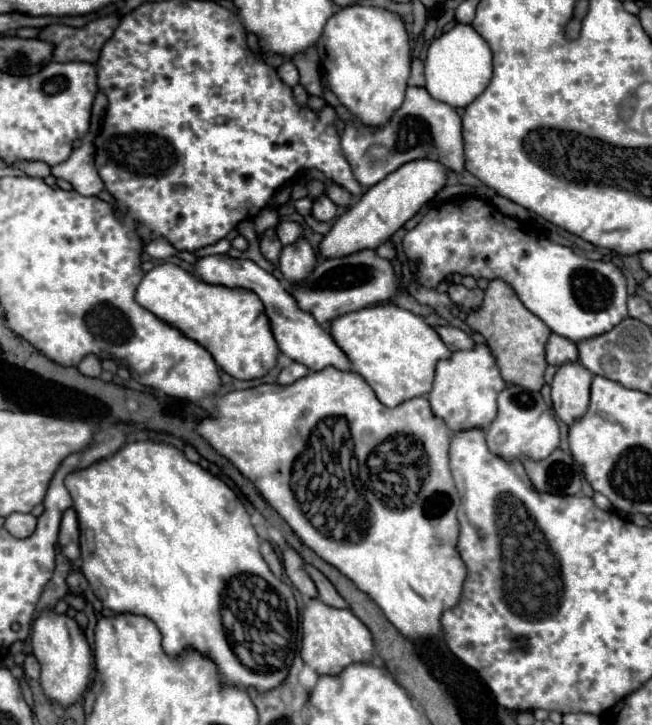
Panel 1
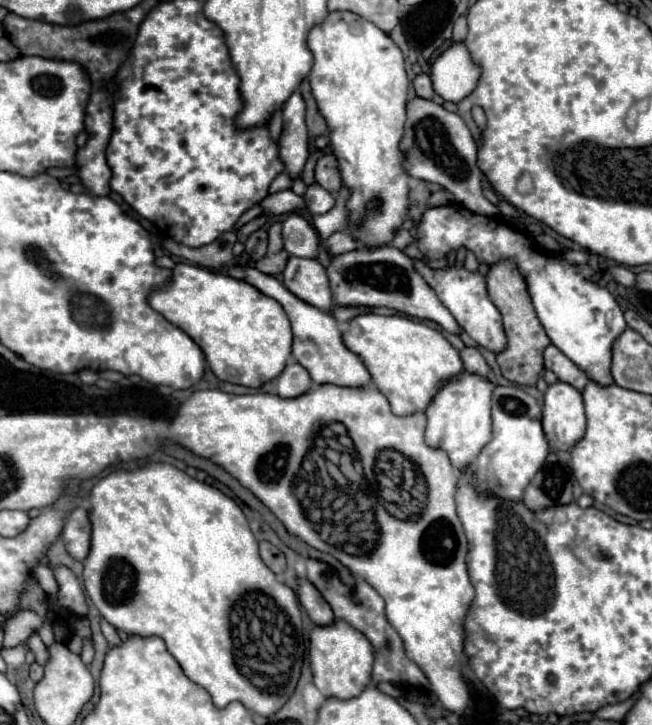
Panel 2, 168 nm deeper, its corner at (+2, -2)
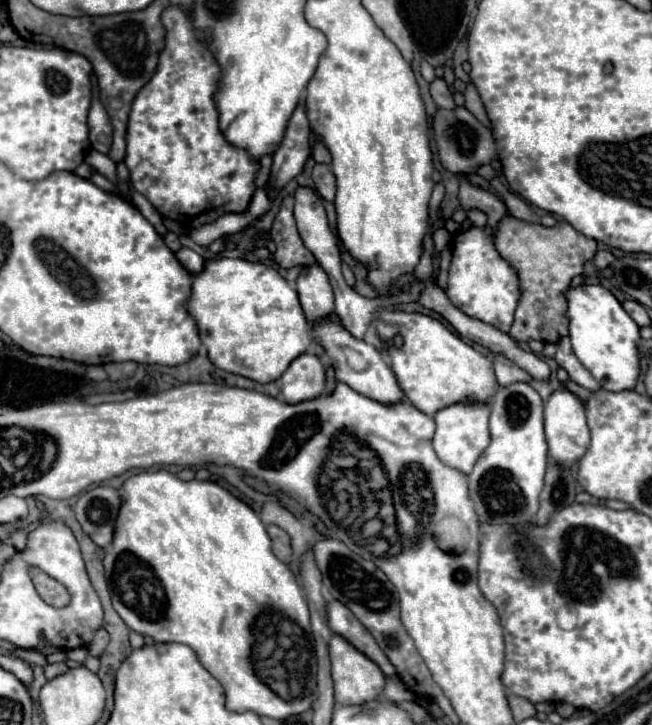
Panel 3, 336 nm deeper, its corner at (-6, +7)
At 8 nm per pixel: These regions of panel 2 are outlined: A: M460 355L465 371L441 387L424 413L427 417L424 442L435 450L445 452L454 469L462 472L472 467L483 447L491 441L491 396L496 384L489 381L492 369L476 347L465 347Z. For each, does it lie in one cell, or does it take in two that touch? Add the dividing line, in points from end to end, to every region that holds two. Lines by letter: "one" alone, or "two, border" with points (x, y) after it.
A: two, border (465, 371), (476, 373), (487, 379)

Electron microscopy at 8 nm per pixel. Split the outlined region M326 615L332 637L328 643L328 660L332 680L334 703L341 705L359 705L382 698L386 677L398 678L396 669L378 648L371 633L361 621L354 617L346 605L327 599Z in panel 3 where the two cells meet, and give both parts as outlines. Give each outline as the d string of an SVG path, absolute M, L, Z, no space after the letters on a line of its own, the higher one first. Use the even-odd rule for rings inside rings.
M327 599L326 615L328 616L328 627L332 634L345 637L349 643L355 645L359 651L373 659L386 677L398 678L396 669L378 648L377 642L373 640L371 633L363 626L361 621L354 617L346 605L336 600Z
M332 634L328 643L328 660L330 662L330 678L332 680L334 703L341 705L359 705L382 698L386 676L381 667L349 643L345 637Z

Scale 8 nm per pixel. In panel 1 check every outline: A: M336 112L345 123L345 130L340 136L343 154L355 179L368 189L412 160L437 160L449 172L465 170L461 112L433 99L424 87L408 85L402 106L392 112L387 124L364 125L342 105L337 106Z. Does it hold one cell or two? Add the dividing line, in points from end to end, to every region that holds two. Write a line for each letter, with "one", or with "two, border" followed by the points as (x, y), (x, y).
A: one

